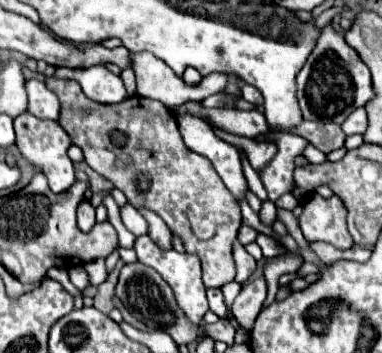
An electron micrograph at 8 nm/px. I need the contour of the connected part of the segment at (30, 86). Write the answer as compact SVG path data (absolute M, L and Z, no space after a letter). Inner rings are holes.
M37 78L25 80L25 90L29 96L29 108L27 108L29 112L33 112L37 118L49 118L49 120L59 118L57 96L53 92L49 92L41 80L37 80Z

